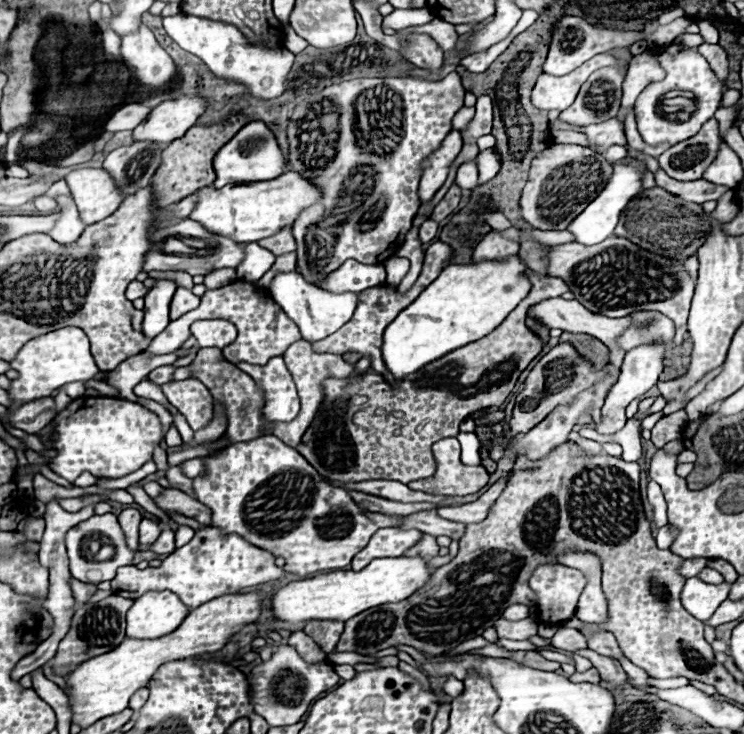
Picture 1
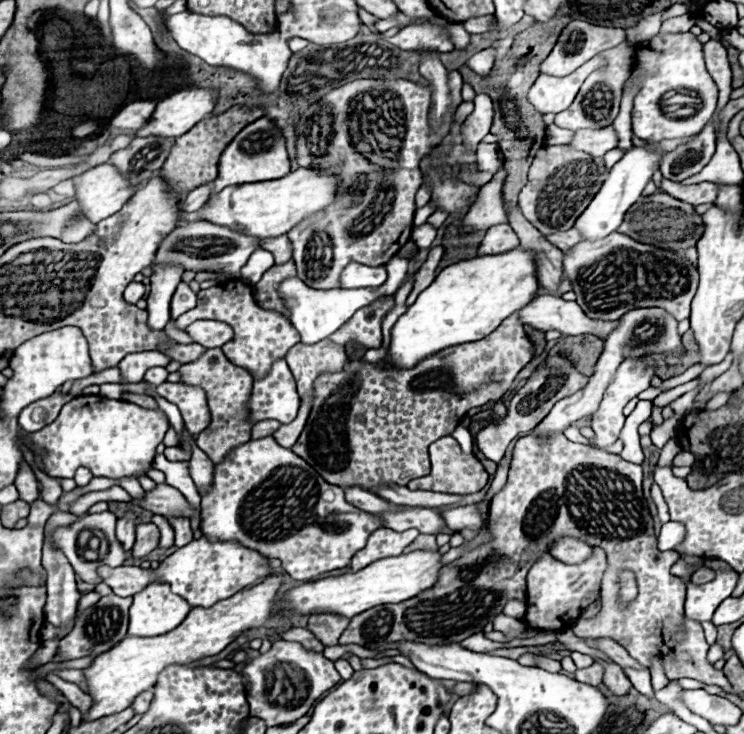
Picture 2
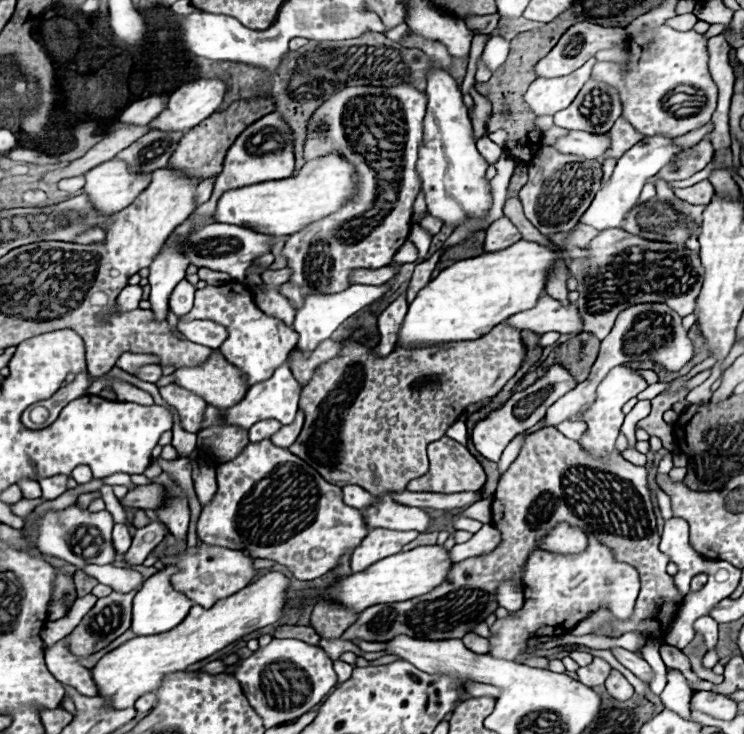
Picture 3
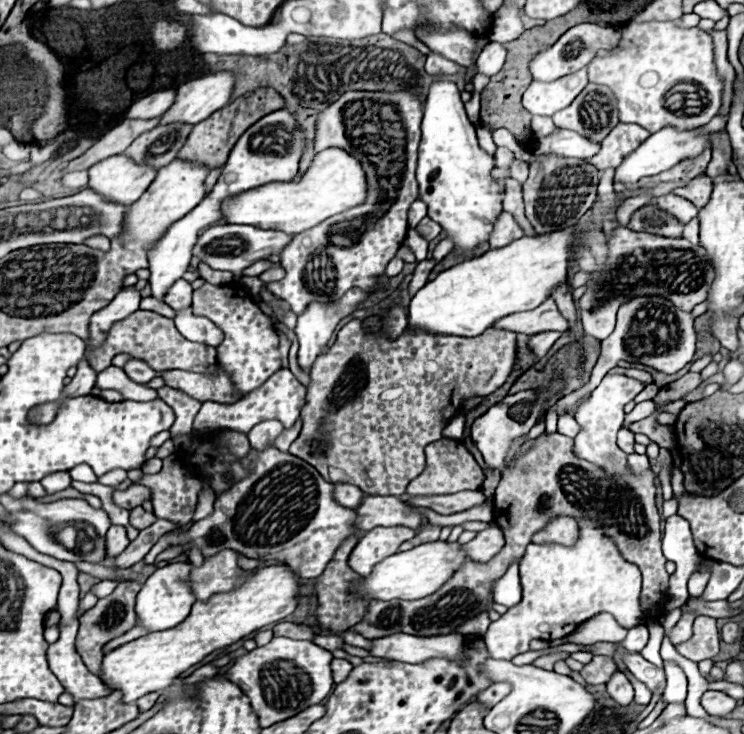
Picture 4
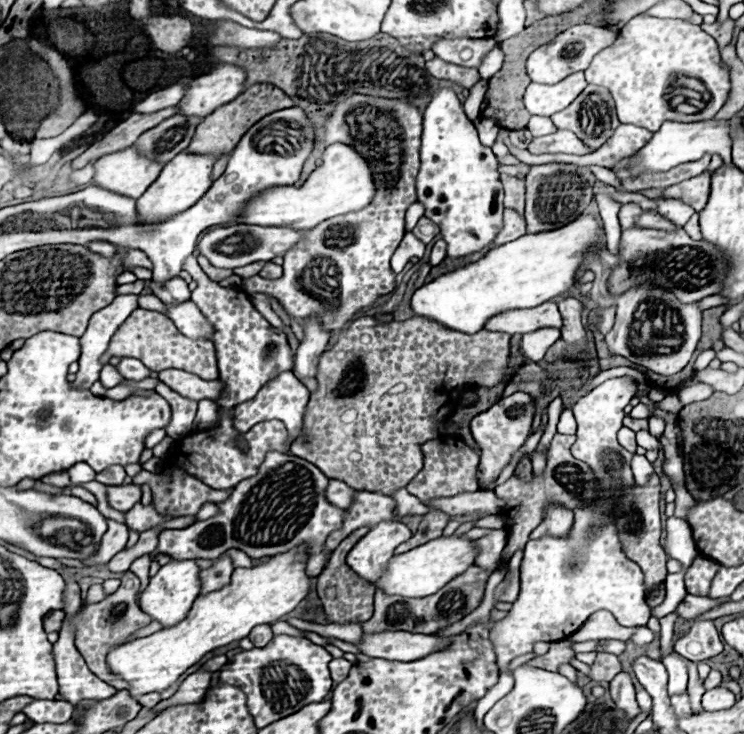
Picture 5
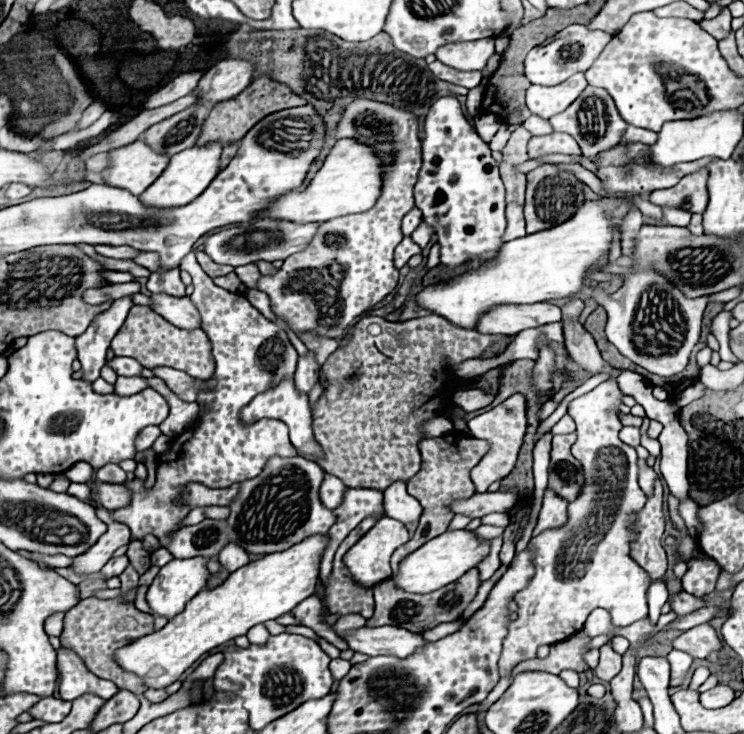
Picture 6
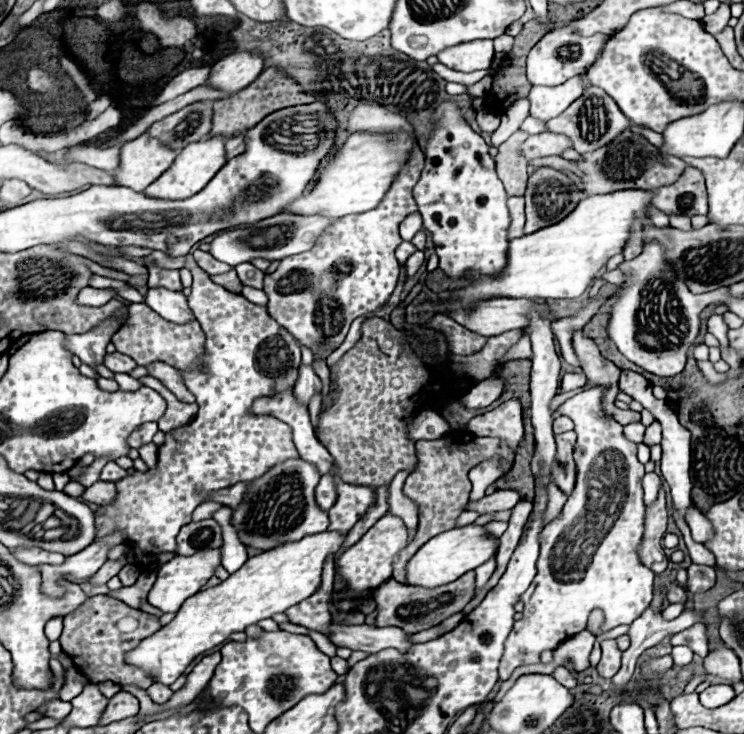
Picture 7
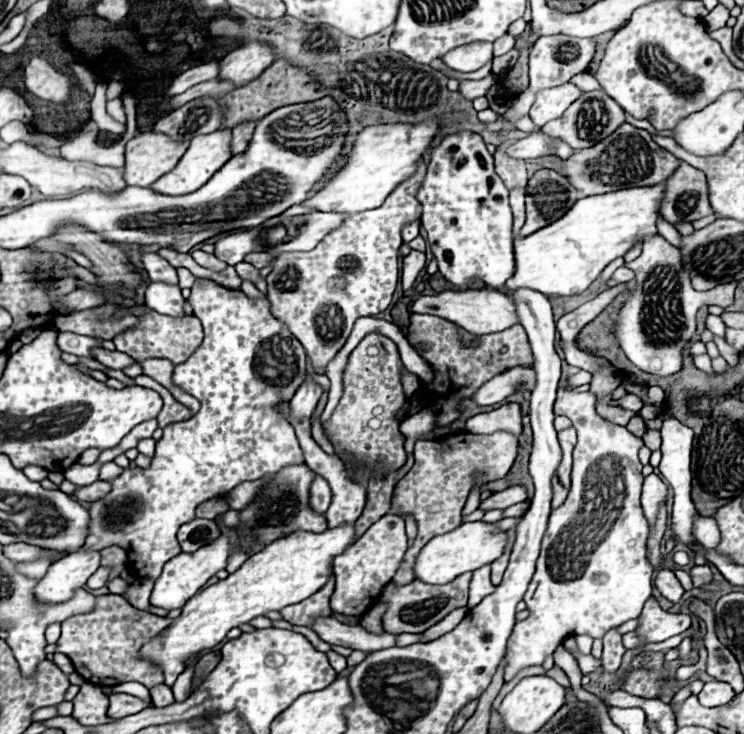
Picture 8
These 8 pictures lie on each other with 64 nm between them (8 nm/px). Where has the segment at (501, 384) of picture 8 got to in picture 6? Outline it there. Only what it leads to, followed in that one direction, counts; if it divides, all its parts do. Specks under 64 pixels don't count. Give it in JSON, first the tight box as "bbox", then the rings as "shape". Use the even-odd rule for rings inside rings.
{"bbox":[454,388,494,412],"shape":[[[478,388],[460,390],[460,392],[454,394],[454,404],[456,404],[456,406],[462,406],[466,412],[484,408],[484,406],[488,406],[492,400],[494,400],[494,394],[486,394],[486,392],[482,392],[482,390],[478,390]]]}

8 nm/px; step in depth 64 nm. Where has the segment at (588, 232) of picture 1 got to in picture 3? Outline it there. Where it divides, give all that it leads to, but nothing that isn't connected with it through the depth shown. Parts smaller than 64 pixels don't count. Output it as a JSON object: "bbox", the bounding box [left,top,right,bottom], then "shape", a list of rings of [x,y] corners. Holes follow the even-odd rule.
{"bbox":[580,138,682,232],"shape":[[[644,138],[640,140],[636,146],[632,146],[616,164],[610,180],[606,182],[606,186],[596,194],[594,202],[590,204],[590,208],[586,210],[586,214],[580,218],[580,224],[586,224],[586,226],[592,226],[594,230],[598,232],[604,232],[604,230],[610,230],[610,228],[620,228],[626,214],[636,206],[638,198],[640,198],[640,192],[642,192],[642,186],[644,186],[644,180],[646,178],[652,178],[660,172],[660,168],[664,168],[674,154],[678,154],[682,148],[674,148],[672,146],[672,140],[670,138]]]}

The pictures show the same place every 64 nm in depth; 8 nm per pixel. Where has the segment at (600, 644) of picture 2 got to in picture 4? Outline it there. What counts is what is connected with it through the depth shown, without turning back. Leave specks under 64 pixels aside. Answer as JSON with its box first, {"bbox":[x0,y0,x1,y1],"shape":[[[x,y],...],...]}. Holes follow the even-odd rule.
{"bbox":[618,650,666,690],"shape":[[[618,650],[620,654],[622,654],[622,662],[628,666],[628,670],[640,680],[640,682],[644,682],[650,690],[656,690],[656,688],[664,688],[664,684],[666,684],[666,678],[664,678],[664,670],[660,670],[660,668],[656,668],[654,664],[650,664],[648,660],[644,660],[640,654],[628,654],[628,652],[622,652],[622,650]]]}

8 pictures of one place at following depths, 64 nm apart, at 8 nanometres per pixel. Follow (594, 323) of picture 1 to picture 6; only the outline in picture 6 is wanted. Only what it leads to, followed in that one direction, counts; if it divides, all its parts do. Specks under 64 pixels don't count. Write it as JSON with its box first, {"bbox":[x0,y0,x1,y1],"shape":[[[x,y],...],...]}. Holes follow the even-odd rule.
{"bbox":[476,302,560,336],"shape":[[[548,302],[538,304],[508,304],[508,306],[496,306],[490,312],[486,312],[476,330],[482,334],[506,334],[516,336],[522,330],[538,328],[544,324],[560,322],[560,308]]]}

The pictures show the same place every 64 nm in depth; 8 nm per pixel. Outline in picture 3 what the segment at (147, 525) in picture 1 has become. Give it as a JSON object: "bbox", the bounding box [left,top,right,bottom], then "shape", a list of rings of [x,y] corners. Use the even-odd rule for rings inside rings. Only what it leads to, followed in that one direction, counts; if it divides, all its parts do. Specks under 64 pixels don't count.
{"bbox":[124,522,164,564],"shape":[[[150,522],[148,526],[142,526],[142,528],[136,528],[136,534],[134,534],[134,540],[132,540],[132,546],[130,550],[124,554],[124,560],[128,564],[142,564],[148,554],[164,540],[164,526],[160,522]]]}

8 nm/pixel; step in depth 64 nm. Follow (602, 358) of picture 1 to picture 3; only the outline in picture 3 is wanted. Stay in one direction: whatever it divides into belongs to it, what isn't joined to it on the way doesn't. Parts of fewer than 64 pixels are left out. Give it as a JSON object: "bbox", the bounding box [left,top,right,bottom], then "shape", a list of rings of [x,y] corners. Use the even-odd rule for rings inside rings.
{"bbox":[548,332,600,382],"shape":[[[582,332],[570,338],[568,342],[560,344],[548,358],[554,358],[554,362],[560,362],[562,366],[566,366],[570,374],[578,382],[582,382],[590,374],[590,368],[598,356],[598,348],[600,348],[600,340]]]}

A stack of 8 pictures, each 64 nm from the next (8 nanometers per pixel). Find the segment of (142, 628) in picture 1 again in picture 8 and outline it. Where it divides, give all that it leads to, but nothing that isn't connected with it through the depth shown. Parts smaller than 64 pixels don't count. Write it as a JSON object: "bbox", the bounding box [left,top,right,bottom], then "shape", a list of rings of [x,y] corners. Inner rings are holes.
{"bbox":[150,536,230,610],"shape":[[[220,536],[216,542],[202,546],[200,550],[196,550],[194,554],[178,554],[172,560],[168,560],[164,564],[162,574],[158,576],[152,596],[150,596],[150,604],[156,608],[164,608],[164,610],[176,610],[182,608],[184,602],[188,602],[194,594],[198,594],[202,590],[202,586],[220,570],[226,568],[226,560],[230,554],[230,544],[226,536]]]}

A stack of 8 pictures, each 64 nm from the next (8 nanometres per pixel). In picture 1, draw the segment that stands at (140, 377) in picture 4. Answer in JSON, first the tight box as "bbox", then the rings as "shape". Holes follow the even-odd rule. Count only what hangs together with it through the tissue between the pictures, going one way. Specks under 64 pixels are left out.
{"bbox":[148,366,174,384],"shape":[[[160,366],[156,370],[152,370],[148,374],[148,380],[156,382],[156,384],[168,384],[168,382],[174,382],[174,366]]]}

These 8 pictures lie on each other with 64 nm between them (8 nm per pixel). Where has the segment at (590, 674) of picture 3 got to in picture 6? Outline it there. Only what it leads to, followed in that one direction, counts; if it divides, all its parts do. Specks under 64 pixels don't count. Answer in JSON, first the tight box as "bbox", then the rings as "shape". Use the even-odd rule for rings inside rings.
{"bbox":[594,644,622,682],"shape":[[[608,644],[600,648],[600,662],[594,668],[594,676],[600,680],[610,682],[622,670],[622,656],[616,654]]]}

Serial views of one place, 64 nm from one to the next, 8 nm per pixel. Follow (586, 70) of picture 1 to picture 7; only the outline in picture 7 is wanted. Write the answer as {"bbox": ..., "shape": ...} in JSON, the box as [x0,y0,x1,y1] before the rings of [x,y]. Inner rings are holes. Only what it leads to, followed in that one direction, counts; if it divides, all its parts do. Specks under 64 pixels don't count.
{"bbox":[528,76,584,122],"shape":[[[580,76],[566,80],[560,86],[532,86],[528,100],[530,100],[530,114],[542,122],[556,118],[562,114],[576,98],[584,92],[584,82]]]}

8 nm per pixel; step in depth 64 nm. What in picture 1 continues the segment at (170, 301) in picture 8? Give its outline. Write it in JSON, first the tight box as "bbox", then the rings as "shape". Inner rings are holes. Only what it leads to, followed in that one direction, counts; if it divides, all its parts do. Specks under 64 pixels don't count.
{"bbox":[192,320,236,350],"shape":[[[198,320],[192,324],[192,336],[198,340],[200,348],[224,350],[236,340],[236,326],[226,320]]]}

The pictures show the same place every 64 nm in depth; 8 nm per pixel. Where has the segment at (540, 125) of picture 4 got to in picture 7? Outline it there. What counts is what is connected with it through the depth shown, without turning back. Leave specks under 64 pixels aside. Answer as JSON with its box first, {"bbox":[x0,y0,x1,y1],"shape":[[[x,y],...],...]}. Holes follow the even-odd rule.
{"bbox":[522,116,547,135],"shape":[[[528,116],[522,123],[522,130],[534,135],[547,131],[547,126],[546,123],[543,123],[532,116]]]}

